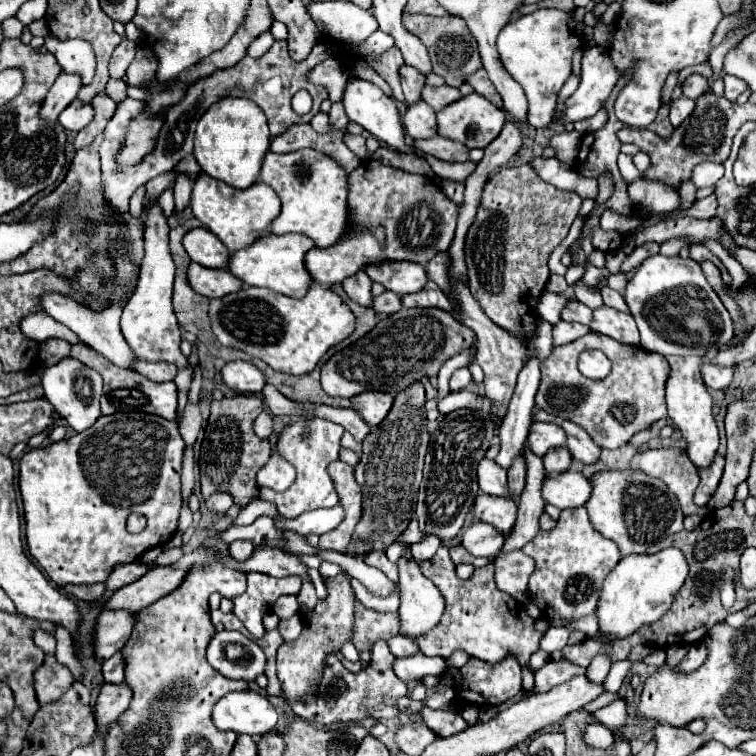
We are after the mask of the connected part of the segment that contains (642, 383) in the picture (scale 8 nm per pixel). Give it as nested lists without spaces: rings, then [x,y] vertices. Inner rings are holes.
[[[589,332],[571,344],[557,346],[543,362],[541,386],[535,396],[535,404],[549,414],[583,426],[597,446],[615,450],[627,444],[635,432],[667,416],[665,386],[669,372],[670,365],[661,354],[647,352],[641,346],[623,346],[603,334]],[[591,348],[601,350],[609,360],[613,360],[613,368],[603,380],[585,378],[577,368],[579,354]]]

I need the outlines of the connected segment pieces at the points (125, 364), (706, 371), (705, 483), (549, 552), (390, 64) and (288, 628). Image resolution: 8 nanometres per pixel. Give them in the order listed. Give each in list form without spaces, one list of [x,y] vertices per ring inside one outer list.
[[[43,294],[43,298],[39,298],[39,306],[45,314],[49,314],[51,318],[55,318],[57,322],[65,324],[67,328],[71,328],[87,346],[91,346],[95,352],[103,354],[107,360],[111,360],[113,364],[121,366],[121,368],[129,368],[131,362],[135,360],[131,348],[127,346],[123,334],[121,334],[121,328],[119,328],[119,318],[121,318],[121,310],[127,304],[128,298],[124,296],[119,304],[109,308],[109,310],[103,310],[103,312],[95,312],[87,306],[81,306],[77,304],[73,298],[69,296],[63,296],[63,294]]]
[[[703,366],[703,380],[707,388],[713,390],[725,390],[733,380],[733,368],[721,368],[721,366]]]
[[[715,454],[711,466],[707,466],[707,470],[699,470],[699,476],[701,476],[701,482],[695,490],[695,504],[697,506],[707,506],[711,494],[715,492],[719,480],[721,480],[721,472],[723,472],[723,464],[725,464],[725,458],[721,454]]]
[[[577,506],[575,510],[563,510],[555,528],[547,532],[539,532],[531,542],[523,546],[523,552],[535,560],[535,572],[529,578],[529,598],[537,604],[543,618],[559,618],[559,620],[575,620],[595,612],[599,602],[599,594],[603,588],[603,578],[617,566],[621,560],[619,548],[609,538],[603,538],[589,522],[587,510]]]
[[[395,46],[391,50],[387,50],[377,60],[377,64],[371,64],[381,74],[381,78],[391,86],[393,98],[399,100],[399,102],[403,102],[403,92],[401,92],[401,84],[399,84],[399,68],[401,68],[401,64],[403,64],[403,56]]]
[[[295,614],[293,618],[287,618],[287,620],[281,620],[279,622],[279,634],[283,636],[285,642],[293,642],[299,634],[301,634],[301,616]]]

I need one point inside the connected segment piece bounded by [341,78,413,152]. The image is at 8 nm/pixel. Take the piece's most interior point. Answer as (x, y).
(365, 103)

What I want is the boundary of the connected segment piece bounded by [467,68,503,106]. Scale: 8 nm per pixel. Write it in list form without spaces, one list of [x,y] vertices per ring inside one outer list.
[[[479,68],[475,74],[471,74],[467,78],[467,82],[473,86],[473,90],[477,94],[481,94],[483,98],[487,98],[489,102],[493,102],[495,106],[503,106],[503,102],[499,98],[499,92],[495,90],[495,86],[491,86],[491,80],[487,78],[487,72],[483,68]]]

